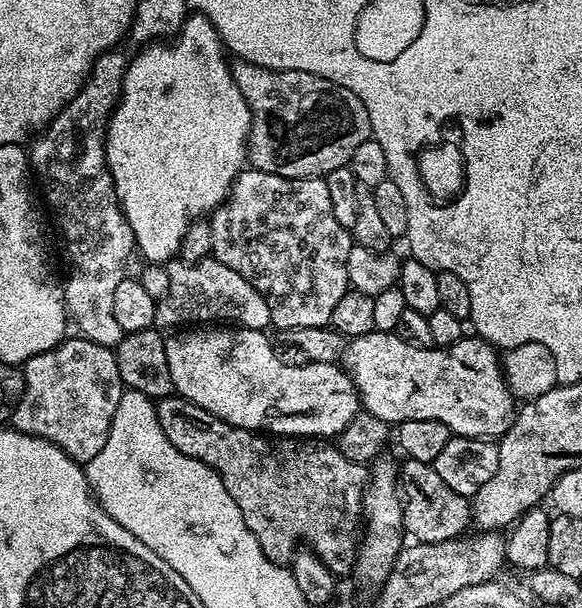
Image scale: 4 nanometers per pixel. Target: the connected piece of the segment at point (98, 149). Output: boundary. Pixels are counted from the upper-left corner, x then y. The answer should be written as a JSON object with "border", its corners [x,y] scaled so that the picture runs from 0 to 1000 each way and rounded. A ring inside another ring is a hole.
{"border":[[[182,89],[165,99],[137,148],[107,174],[79,209],[55,225],[57,245],[52,242],[46,250],[55,288],[67,309],[70,301],[77,329],[91,340],[91,349],[105,367],[105,382],[112,387],[112,414],[119,419],[119,462],[110,462],[108,472],[117,525],[132,531],[132,539],[139,544],[134,548],[144,558],[186,572],[206,564],[211,551],[191,502],[204,464],[216,459],[215,433],[220,431],[222,419],[230,419],[232,414],[229,380],[201,331],[194,294],[180,265],[180,209],[208,158],[208,127],[218,110],[213,97],[208,100],[194,90],[201,89]]]}

